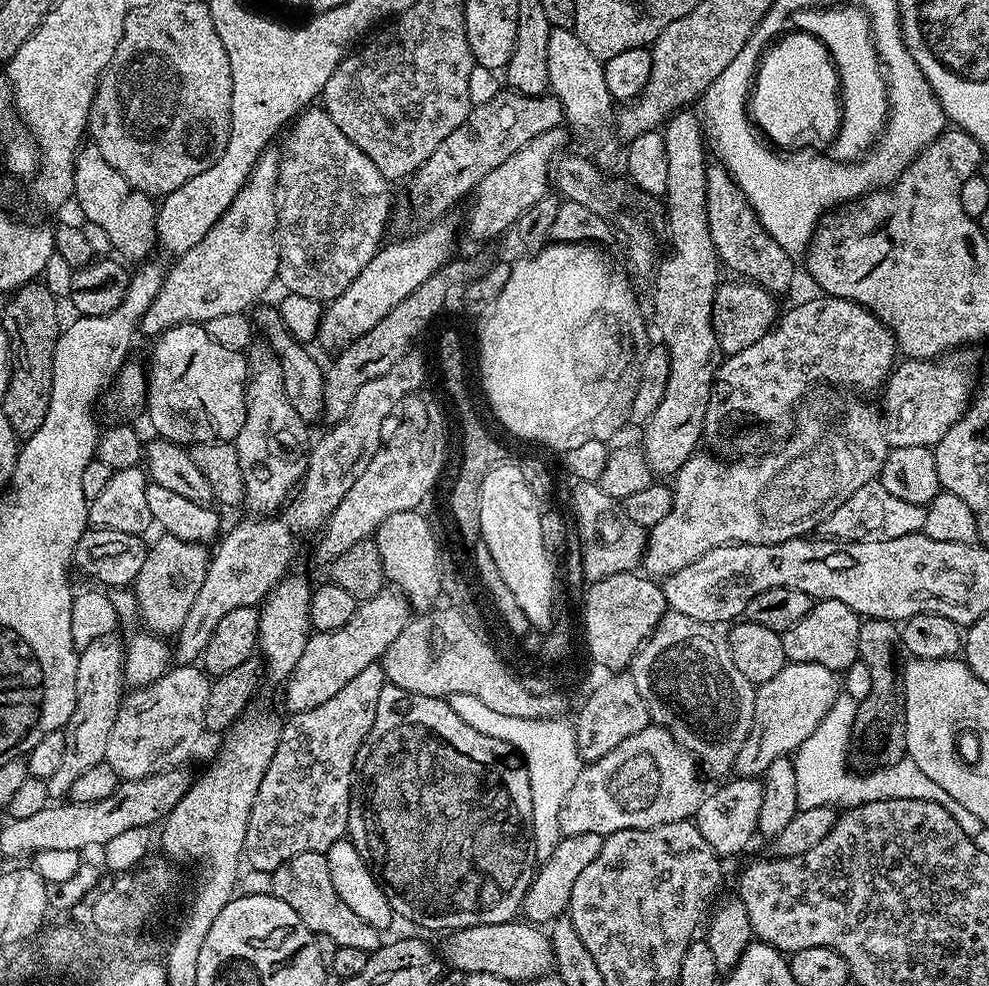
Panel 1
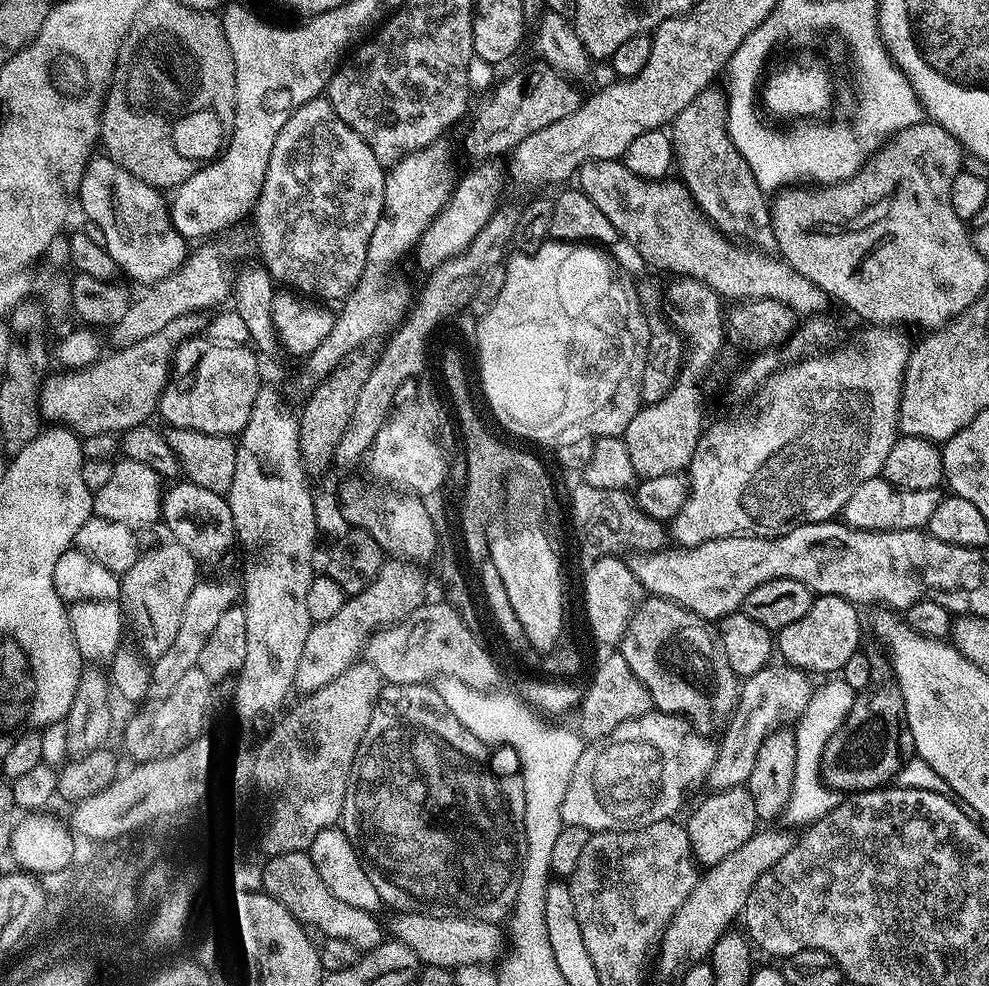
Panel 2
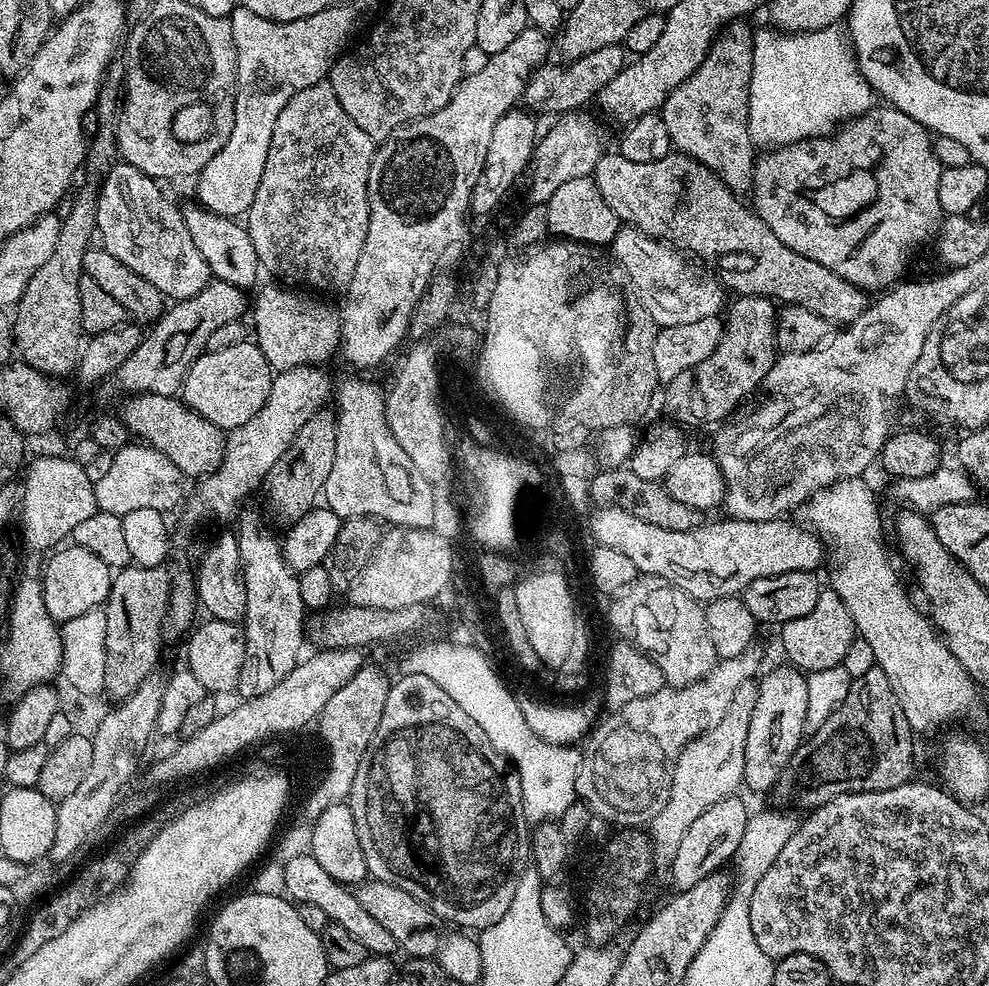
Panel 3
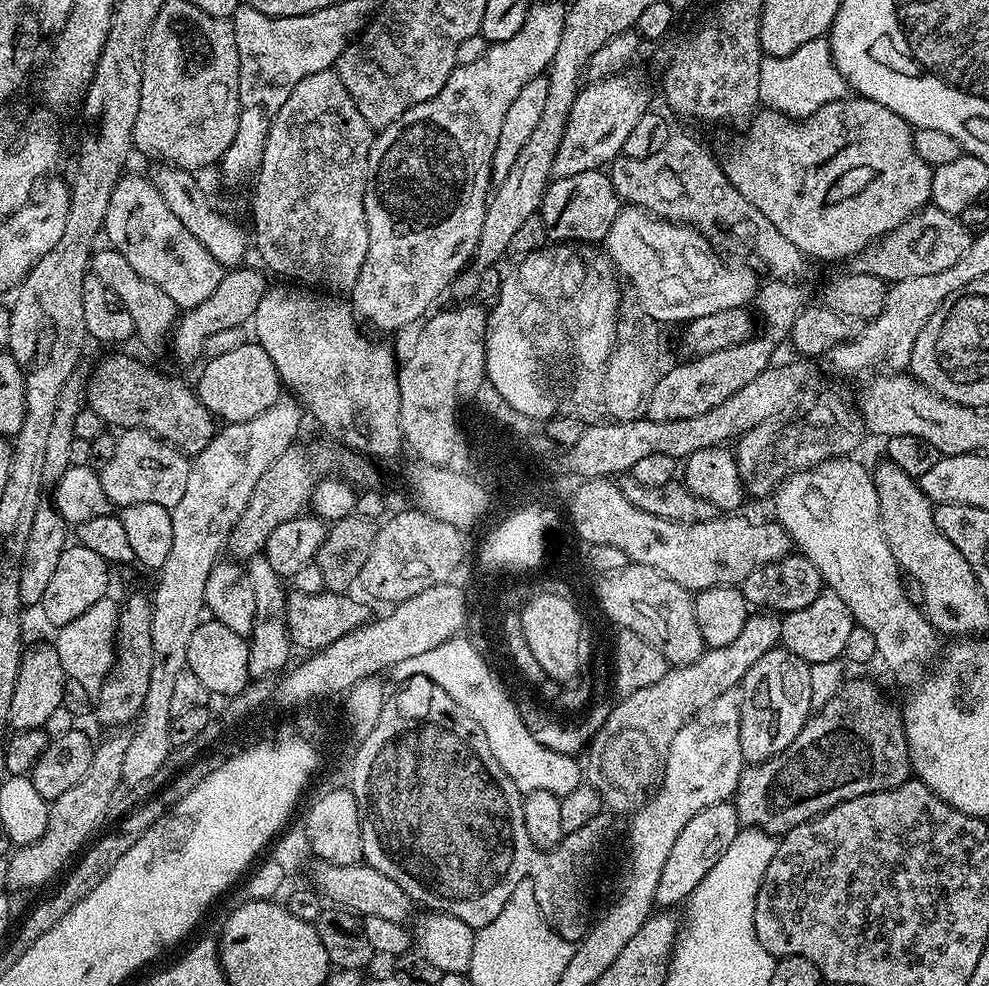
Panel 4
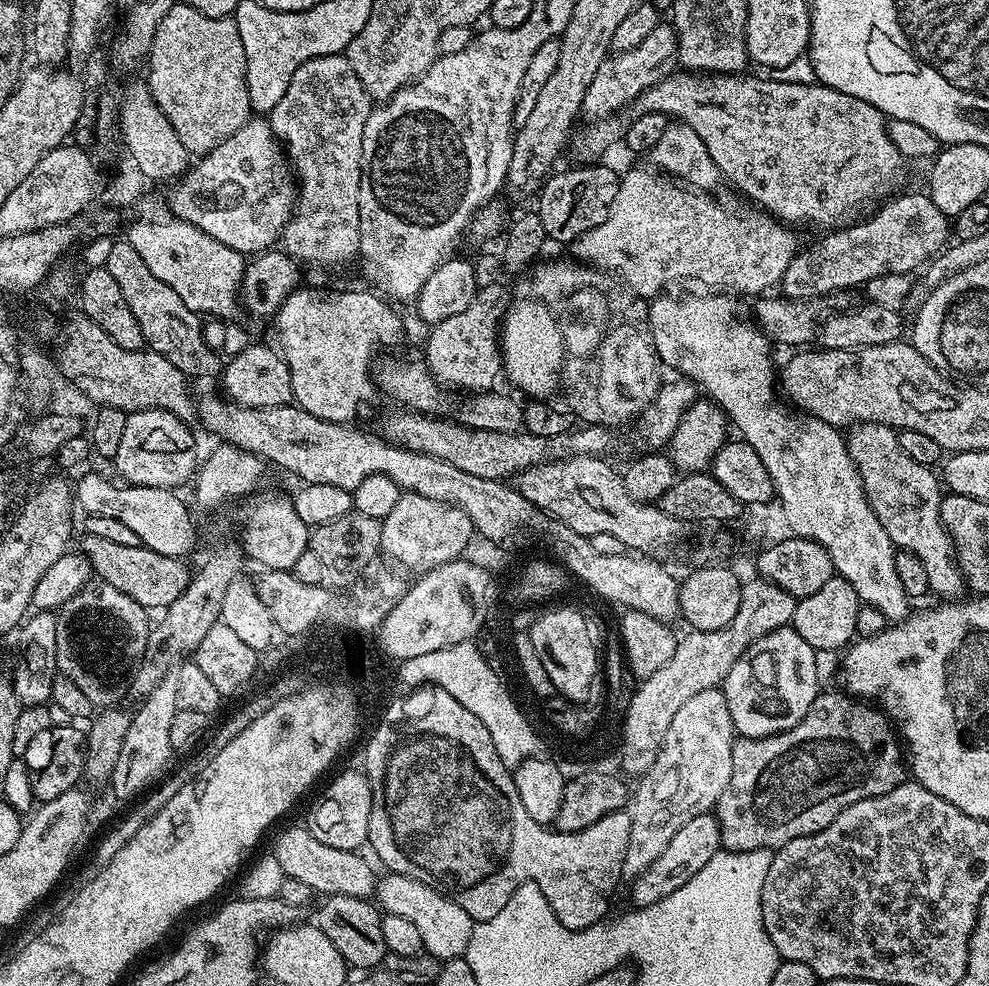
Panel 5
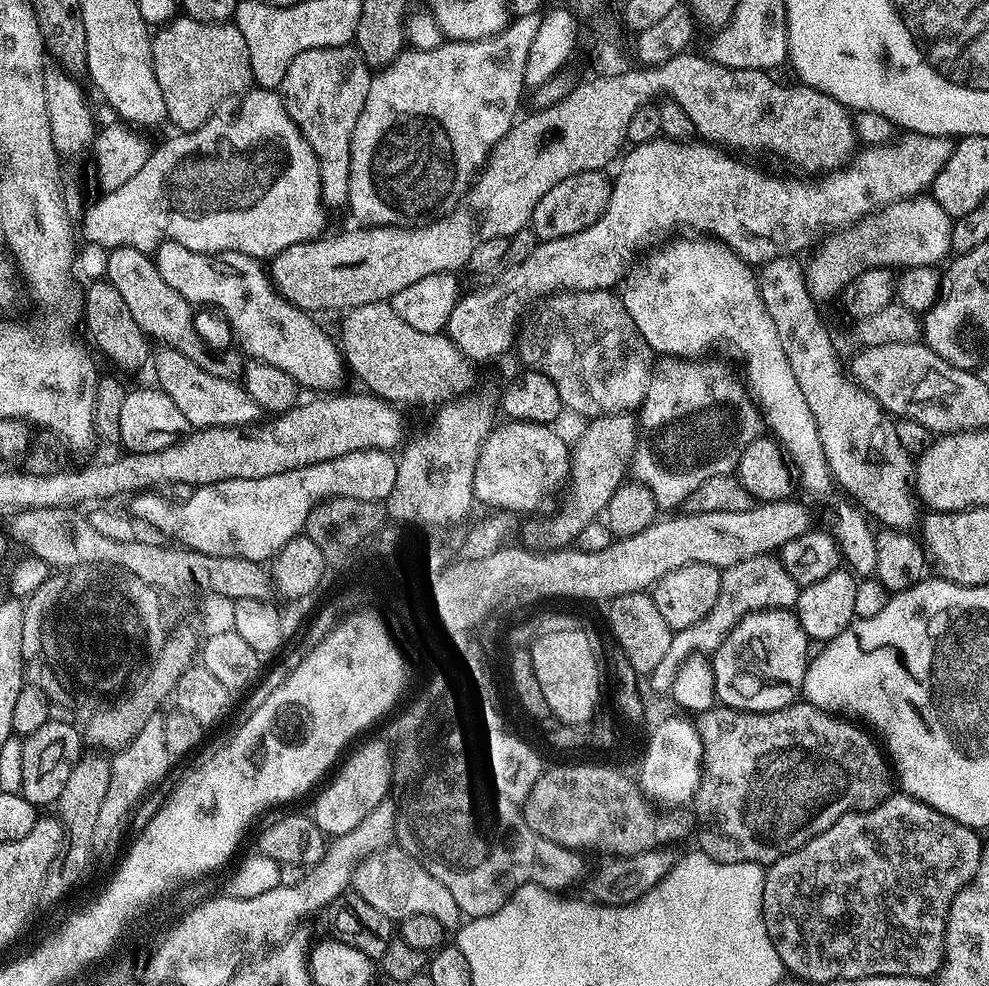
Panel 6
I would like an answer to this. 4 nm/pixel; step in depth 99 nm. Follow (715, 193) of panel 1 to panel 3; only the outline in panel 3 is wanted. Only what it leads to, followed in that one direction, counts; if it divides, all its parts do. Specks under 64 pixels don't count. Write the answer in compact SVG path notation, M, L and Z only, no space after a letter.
M747 23L724 25L698 70L694 70L690 78L683 80L665 98L662 109L673 149L709 168L729 190L737 194L751 189L754 163L754 145L748 133L748 87L754 32L744 24Z

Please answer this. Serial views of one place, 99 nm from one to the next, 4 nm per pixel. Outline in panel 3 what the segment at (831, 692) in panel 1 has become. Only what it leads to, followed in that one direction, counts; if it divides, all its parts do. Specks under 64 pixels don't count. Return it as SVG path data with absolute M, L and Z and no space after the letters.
M752 682L738 686L722 722L718 722L718 726L714 726L711 731L690 741L675 760L666 806L662 806L662 810L652 819L650 825L652 863L657 869L671 869L682 837L685 836L686 830L690 830L690 825L696 821L698 814L710 810L710 806L714 806L714 802L722 802L722 798L737 795L738 789L743 785L746 730L750 730L750 714L754 710L756 690L757 685Z

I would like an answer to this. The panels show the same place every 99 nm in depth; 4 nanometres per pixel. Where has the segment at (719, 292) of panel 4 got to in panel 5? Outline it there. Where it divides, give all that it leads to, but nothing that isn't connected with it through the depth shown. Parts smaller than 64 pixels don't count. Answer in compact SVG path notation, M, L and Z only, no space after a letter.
M632 168L621 175L618 195L614 198L614 206L610 206L606 222L594 226L594 230L582 234L570 245L571 255L579 263L619 278L637 296L645 298L659 297L663 293L660 291L675 280L697 280L712 288L708 290L723 290L728 294L745 292L751 298L775 289L772 287L783 281L786 266L790 266L798 251L796 236L792 233L795 231L789 225L756 206L731 212L718 201L711 200L707 191L687 187L659 171L651 171Z

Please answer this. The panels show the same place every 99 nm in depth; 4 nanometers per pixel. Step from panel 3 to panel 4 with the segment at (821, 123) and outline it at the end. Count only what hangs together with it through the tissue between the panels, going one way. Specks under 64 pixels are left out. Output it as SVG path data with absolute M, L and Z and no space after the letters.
M827 39L806 42L806 46L798 46L789 56L764 56L761 59L758 74L760 104L765 109L782 113L783 116L809 116L830 102L845 99L849 92L848 81L836 69L832 46Z

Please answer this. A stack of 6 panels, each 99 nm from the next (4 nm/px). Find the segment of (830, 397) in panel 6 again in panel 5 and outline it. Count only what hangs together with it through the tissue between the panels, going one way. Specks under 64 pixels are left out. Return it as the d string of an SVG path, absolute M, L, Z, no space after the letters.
M864 423L855 425L847 433L846 443L848 453L862 478L862 486L874 514L878 514L878 522L882 522L882 530L890 534L890 542L895 544L902 552L914 554L922 566L926 566L926 582L928 591L934 597L944 602L952 602L963 597L966 592L964 575L960 572L960 566L956 563L956 550L952 546L952 539L944 528L940 517L940 501L942 499L942 480L936 476L929 465L922 462L914 462L906 450L902 450L900 437L897 429L886 426L882 423Z

